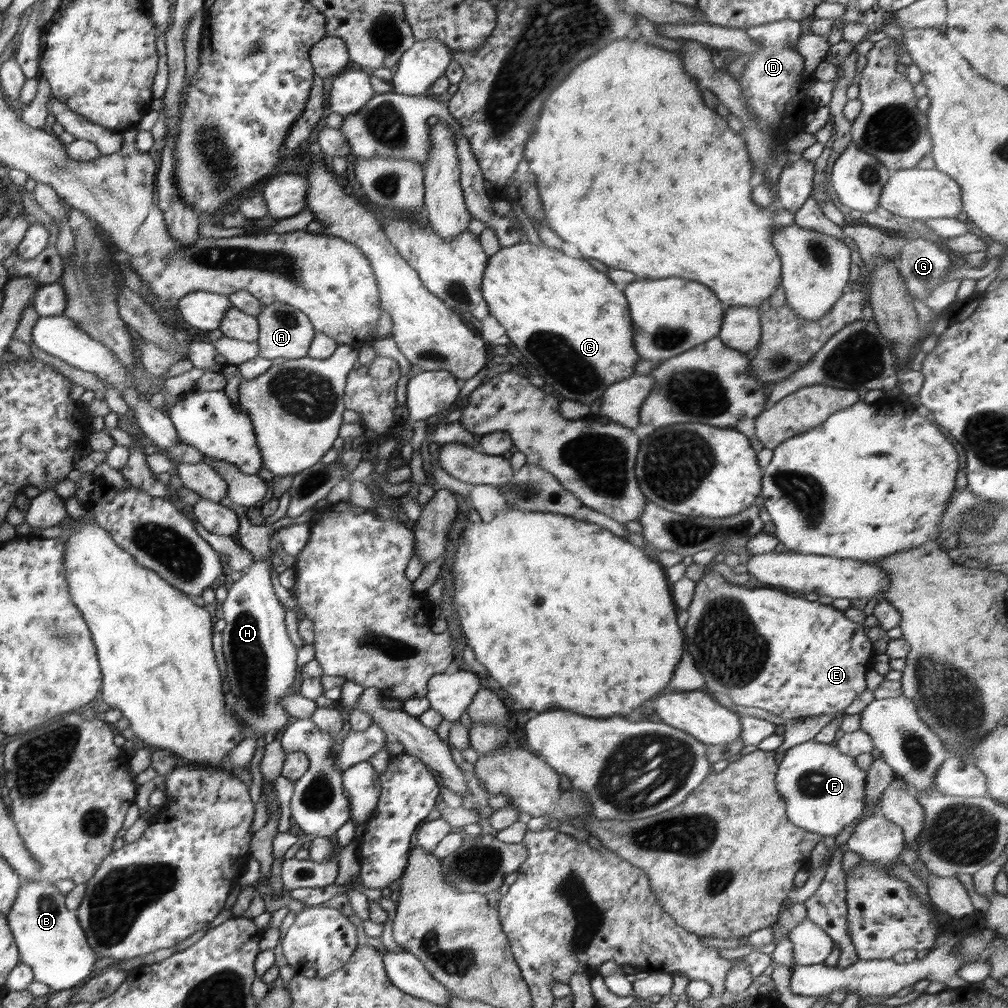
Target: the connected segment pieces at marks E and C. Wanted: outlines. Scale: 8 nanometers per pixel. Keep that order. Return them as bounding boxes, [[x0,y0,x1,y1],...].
[[686,574,874,720],[481,241,640,407]]

